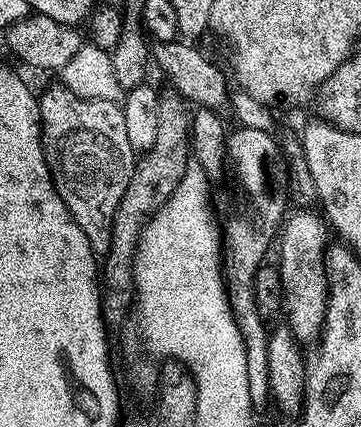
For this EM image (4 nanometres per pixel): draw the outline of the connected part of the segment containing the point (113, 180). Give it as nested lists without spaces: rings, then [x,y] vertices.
[[[61,83],[42,92],[37,106],[41,112],[41,142],[55,191],[87,235],[94,253],[104,255],[111,247],[113,220],[123,191],[127,191],[137,169],[135,151],[131,139],[127,139],[125,110],[115,102],[80,98]]]

